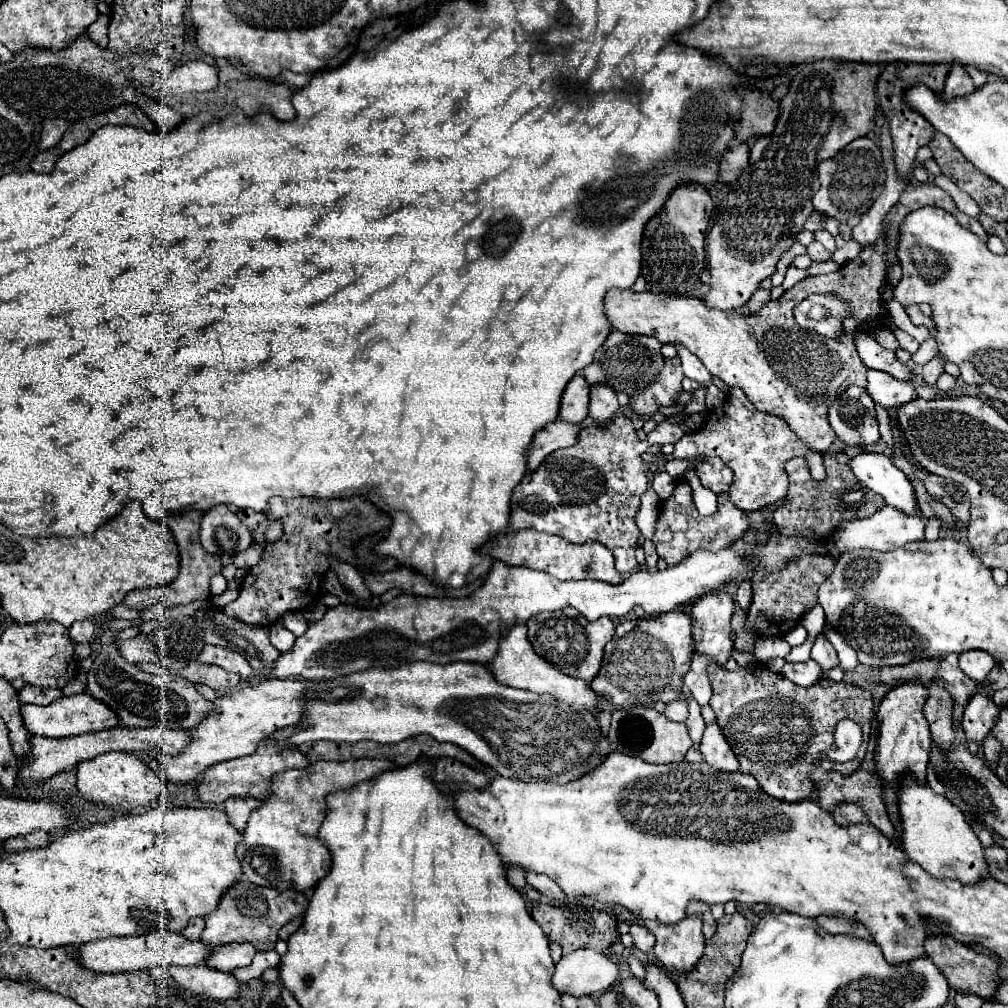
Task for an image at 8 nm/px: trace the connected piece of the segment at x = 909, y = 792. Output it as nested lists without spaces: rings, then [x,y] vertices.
[[[906,777],[898,793],[898,807],[902,819],[902,847],[926,873],[936,879],[956,879],[960,883],[976,883],[990,877],[980,839],[966,823],[962,811],[944,795],[936,795],[928,785],[918,785]]]

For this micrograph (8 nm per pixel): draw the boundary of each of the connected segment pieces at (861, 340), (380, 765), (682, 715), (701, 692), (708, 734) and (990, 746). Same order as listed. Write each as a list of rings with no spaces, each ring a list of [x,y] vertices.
[[[860,333],[856,335],[856,347],[858,347],[858,355],[860,359],[870,367],[870,369],[880,369],[886,371],[890,375],[894,375],[900,381],[912,381],[916,379],[916,375],[908,369],[906,363],[898,361],[896,353],[890,349],[884,349],[874,337],[870,337],[868,333]]]
[[[350,759],[350,761],[316,761],[306,769],[292,769],[274,775],[270,781],[272,795],[268,795],[258,809],[252,811],[242,841],[236,847],[242,871],[260,887],[274,887],[280,891],[296,889],[308,891],[330,871],[330,853],[318,839],[318,827],[326,815],[324,797],[332,791],[352,787],[374,775],[394,769],[390,761],[382,759]]]
[[[686,699],[682,701],[674,701],[674,703],[668,703],[666,709],[664,709],[664,715],[672,721],[684,721],[688,717],[688,707],[686,707]]]
[[[694,653],[692,665],[690,665],[688,673],[684,675],[684,685],[686,685],[686,689],[690,691],[690,695],[698,701],[700,707],[708,705],[708,703],[710,703],[710,697],[712,697],[710,681],[708,681],[708,675],[706,675],[706,667],[708,667],[710,663],[714,663],[710,657]]]
[[[716,723],[706,725],[706,731],[702,735],[702,743],[698,749],[704,755],[704,761],[718,771],[738,771],[740,767],[740,763],[736,761],[736,755],[732,753],[730,745],[726,743]]]
[[[988,735],[986,737],[986,741],[984,741],[984,757],[986,757],[986,761],[988,763],[992,763],[992,767],[996,765],[996,761],[998,761],[998,753],[1000,753],[1000,745],[998,745],[998,741],[992,737],[992,735]]]

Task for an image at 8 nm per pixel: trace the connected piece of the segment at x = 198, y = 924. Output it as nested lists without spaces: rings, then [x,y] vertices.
[[[194,917],[194,919],[190,919],[190,923],[188,923],[188,927],[182,931],[182,935],[184,935],[186,939],[190,939],[190,941],[198,941],[202,929],[204,929],[204,919],[202,919],[202,917]]]

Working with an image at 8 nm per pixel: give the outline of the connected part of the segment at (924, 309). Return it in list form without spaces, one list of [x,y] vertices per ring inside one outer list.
[[[910,305],[910,307],[906,307],[906,313],[914,325],[926,325],[930,329],[930,335],[932,337],[936,335],[936,327],[934,327],[934,321],[930,319],[930,307],[928,305]]]

